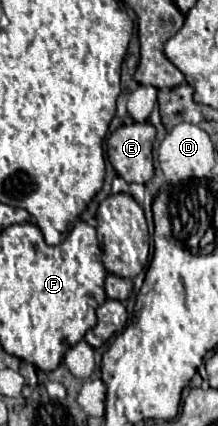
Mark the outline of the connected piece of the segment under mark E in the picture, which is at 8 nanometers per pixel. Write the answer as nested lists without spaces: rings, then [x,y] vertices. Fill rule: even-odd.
[[[148,121],[118,127],[106,141],[108,159],[128,183],[148,183],[154,175],[152,143],[156,127]]]

